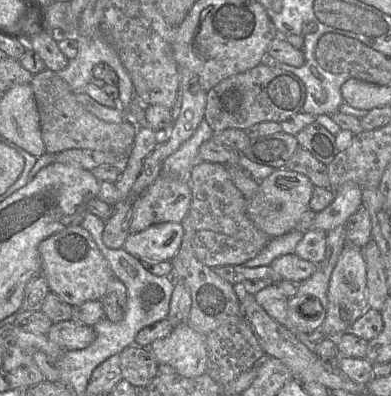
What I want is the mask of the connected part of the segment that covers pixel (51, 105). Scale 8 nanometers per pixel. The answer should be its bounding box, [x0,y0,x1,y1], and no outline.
[30,68,135,158]

